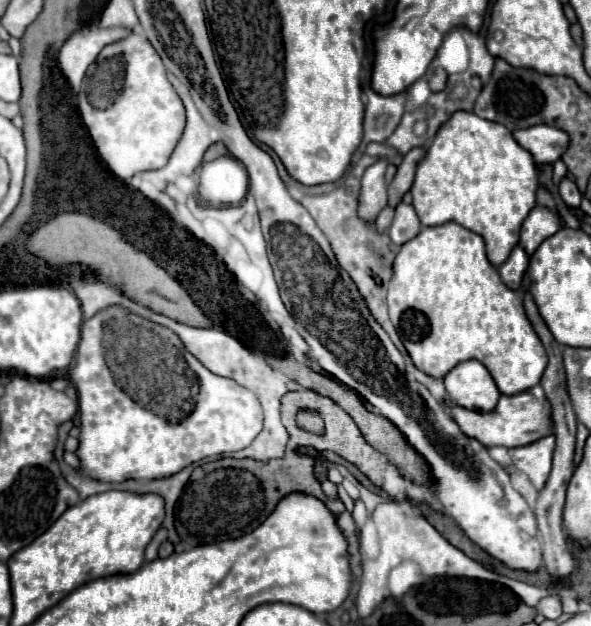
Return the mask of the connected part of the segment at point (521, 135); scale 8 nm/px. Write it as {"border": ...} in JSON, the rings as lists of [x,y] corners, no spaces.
{"border":[[[530,126],[524,130],[514,130],[512,136],[532,154],[538,172],[542,166],[554,164],[566,152],[570,140],[566,132],[552,126]]]}

